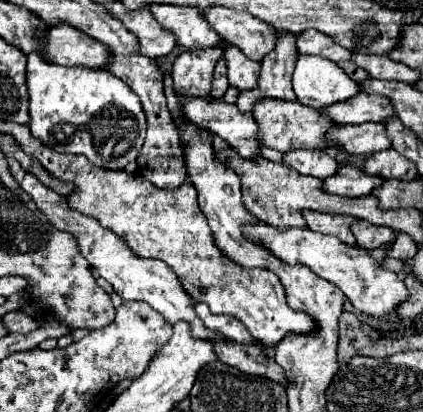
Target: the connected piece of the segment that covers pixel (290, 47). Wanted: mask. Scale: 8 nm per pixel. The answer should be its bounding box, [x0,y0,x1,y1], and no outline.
[238,31,296,111]

